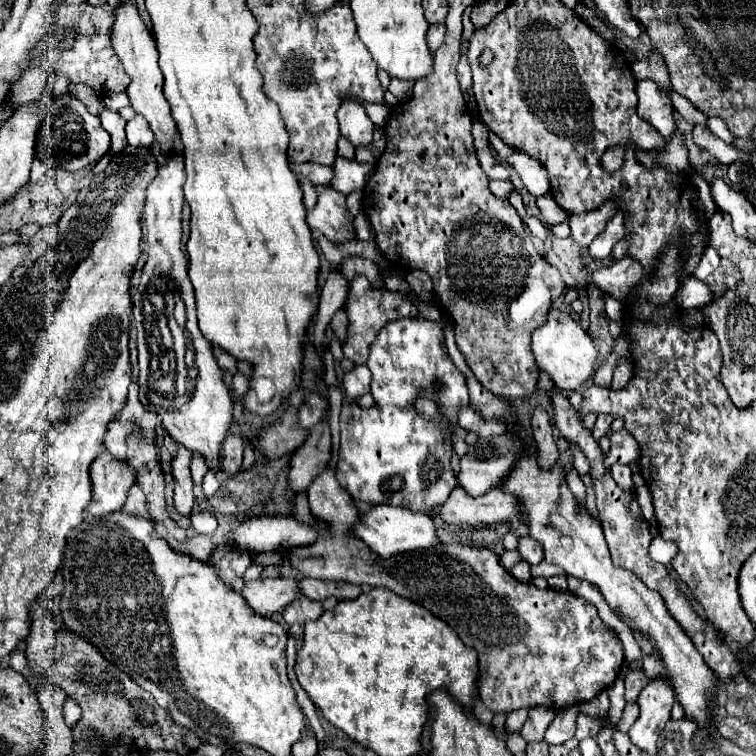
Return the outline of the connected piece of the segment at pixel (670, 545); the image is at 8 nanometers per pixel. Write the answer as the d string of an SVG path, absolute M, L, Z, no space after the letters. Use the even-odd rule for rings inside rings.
M654 536L648 552L650 552L652 560L668 564L674 558L674 554L676 554L676 544L674 542L664 542L660 536Z

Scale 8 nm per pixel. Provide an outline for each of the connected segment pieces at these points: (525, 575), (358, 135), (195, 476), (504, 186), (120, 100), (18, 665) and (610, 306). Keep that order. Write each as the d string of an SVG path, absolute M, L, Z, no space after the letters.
M520 560L520 562L514 564L514 568L510 570L510 574L512 574L516 580L520 580L520 582L530 582L530 564L524 562L524 560Z
M342 104L336 116L338 116L338 124L340 124L340 134L344 138L348 138L354 148L370 146L374 124L362 106Z
M190 452L190 454L192 454L192 464L190 464L190 468L192 468L192 480L194 480L194 484L200 486L204 474L208 472L208 468L206 468L206 464L204 464L200 454L196 454L196 452Z
M494 180L490 182L490 190L494 196L500 196L500 198L508 198L510 190L512 190L512 182L504 182L504 180Z
M120 92L120 94L104 94L102 98L104 98L106 108L108 108L110 112L118 112L120 108L130 106L130 102L128 102L128 94L126 94L126 92Z
M16 650L16 652L10 656L10 668L16 670L16 672L20 672L28 681L33 681L28 662L24 662L24 652L22 652L22 650Z
M602 294L604 304L606 304L606 314L612 320L620 320L622 318L622 304L618 300L614 300L610 294Z

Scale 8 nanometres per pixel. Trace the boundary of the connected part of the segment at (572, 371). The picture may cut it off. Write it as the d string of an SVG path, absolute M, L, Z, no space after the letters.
M552 308L548 312L546 322L532 332L532 352L538 368L544 370L552 378L554 386L560 388L562 392L578 390L594 374L598 356L592 338L580 328L578 322L572 320L568 312L562 312L558 308Z

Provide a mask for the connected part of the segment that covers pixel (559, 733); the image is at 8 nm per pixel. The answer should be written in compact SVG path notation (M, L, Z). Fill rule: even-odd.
M578 706L558 710L554 722L546 730L546 742L548 744L562 744L562 742L570 740L576 730L576 724L574 724L576 716L578 716Z

